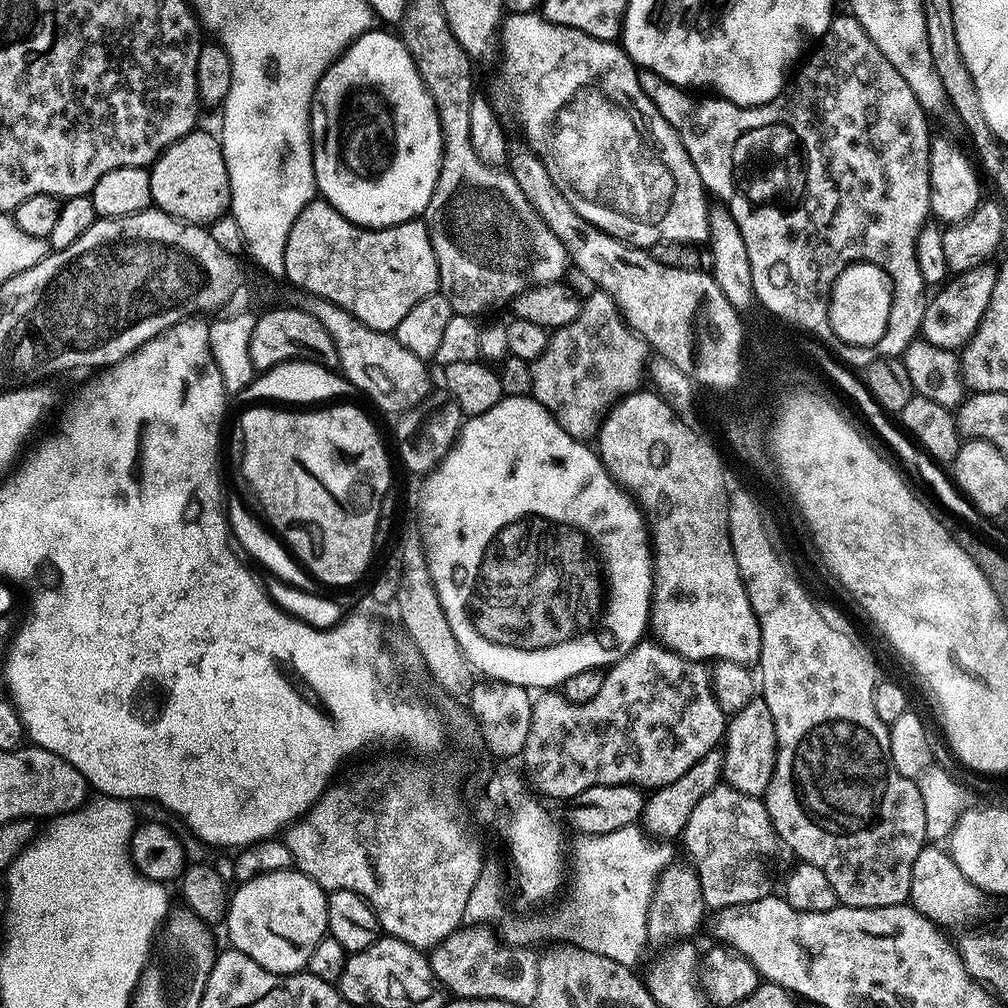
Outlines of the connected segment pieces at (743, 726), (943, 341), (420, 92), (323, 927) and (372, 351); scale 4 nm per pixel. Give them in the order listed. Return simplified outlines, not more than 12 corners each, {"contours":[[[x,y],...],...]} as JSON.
{"contours":[[[749,698],[727,721],[722,780],[763,797],[776,761],[770,706]],[[996,268],[957,272],[924,305],[919,331],[961,349],[990,300]],[[399,35],[324,71],[319,195],[350,223],[423,217],[444,143]],[[299,870],[231,893],[231,947],[305,971],[328,935],[325,889]],[[321,296],[304,311],[326,326],[339,371],[400,414],[427,394],[429,365],[393,333]]]}

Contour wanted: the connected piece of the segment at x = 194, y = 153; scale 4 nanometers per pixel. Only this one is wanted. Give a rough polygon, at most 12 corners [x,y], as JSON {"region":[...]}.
{"region":[[193,130],[150,168],[152,203],[185,224],[229,211],[215,135]]}

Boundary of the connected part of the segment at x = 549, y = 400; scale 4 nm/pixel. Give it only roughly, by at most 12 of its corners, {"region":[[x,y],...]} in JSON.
{"region":[[605,292],[530,364],[530,395],[591,441],[650,349]]}

